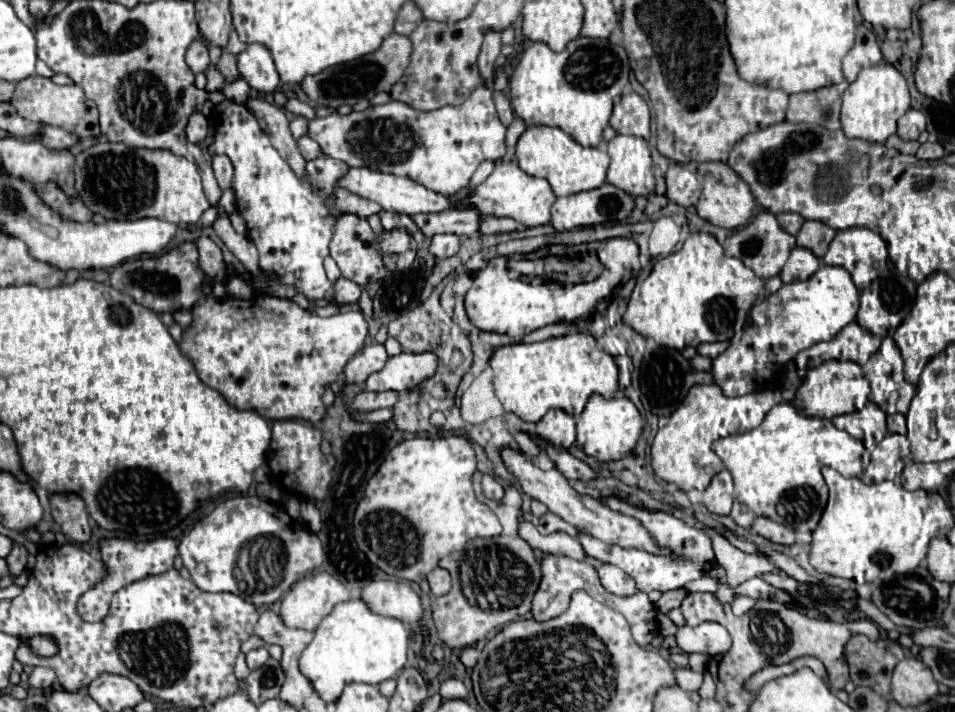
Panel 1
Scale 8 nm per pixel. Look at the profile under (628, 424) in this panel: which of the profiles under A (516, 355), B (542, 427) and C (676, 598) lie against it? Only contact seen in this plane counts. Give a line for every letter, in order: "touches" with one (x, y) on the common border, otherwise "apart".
A: touches (591, 395)
B: touches (576, 431)
C: apart

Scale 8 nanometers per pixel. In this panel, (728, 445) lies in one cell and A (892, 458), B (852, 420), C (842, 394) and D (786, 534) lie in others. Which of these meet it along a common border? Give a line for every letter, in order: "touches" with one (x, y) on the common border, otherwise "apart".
A: touches (869, 462)
B: touches (846, 432)
C: touches (808, 415)
D: touches (779, 523)

